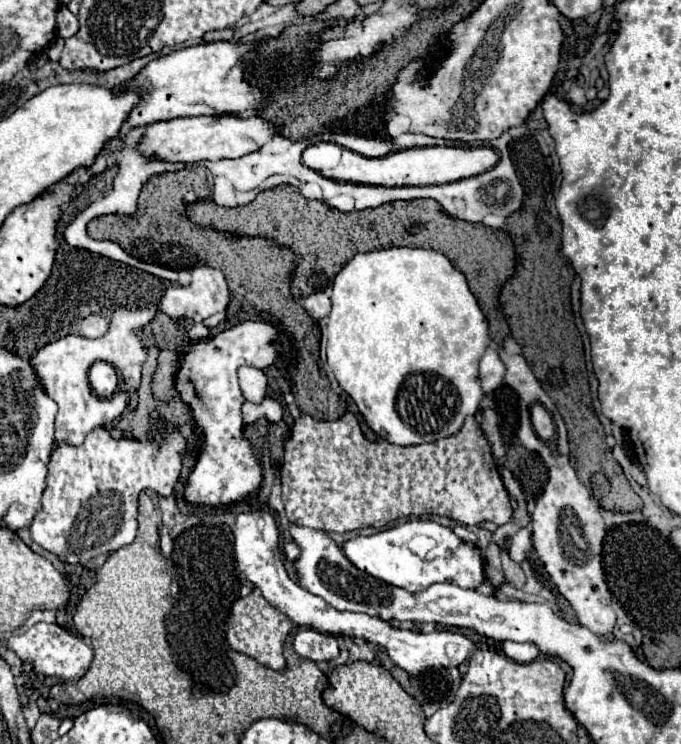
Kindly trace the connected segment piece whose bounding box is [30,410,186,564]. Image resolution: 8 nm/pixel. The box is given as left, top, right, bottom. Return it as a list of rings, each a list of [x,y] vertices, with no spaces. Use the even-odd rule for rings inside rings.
[[[154,410],[150,414],[152,428],[150,440],[136,440],[136,438],[120,438],[114,440],[106,428],[94,428],[82,446],[62,446],[54,450],[48,462],[46,474],[46,488],[42,492],[40,510],[36,512],[30,534],[32,540],[38,542],[42,548],[54,552],[62,562],[70,564],[88,564],[94,556],[102,552],[114,552],[122,546],[128,546],[136,538],[138,528],[138,494],[142,490],[156,490],[158,496],[172,496],[174,486],[180,478],[182,470],[182,456],[186,452],[186,438],[178,428],[170,428],[170,424]]]

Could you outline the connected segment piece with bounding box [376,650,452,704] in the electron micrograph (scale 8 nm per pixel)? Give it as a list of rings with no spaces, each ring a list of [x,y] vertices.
[[[380,650],[376,658],[400,682],[400,686],[412,698],[416,698],[418,702],[446,704],[450,700],[452,678],[450,678],[450,672],[448,670],[444,670],[444,668],[430,668],[430,670],[424,670],[424,674],[420,674],[418,678],[414,678],[406,670],[398,668],[384,650]]]

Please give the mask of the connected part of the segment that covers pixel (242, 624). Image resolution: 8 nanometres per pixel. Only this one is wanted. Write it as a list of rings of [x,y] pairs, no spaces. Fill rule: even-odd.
[[[254,588],[246,598],[238,598],[234,602],[230,618],[228,618],[226,640],[236,652],[242,652],[242,654],[258,660],[262,666],[280,672],[286,668],[286,660],[282,656],[282,644],[292,626],[294,624],[282,612],[278,612],[274,606],[270,606],[264,600],[264,596],[258,592],[258,588]]]

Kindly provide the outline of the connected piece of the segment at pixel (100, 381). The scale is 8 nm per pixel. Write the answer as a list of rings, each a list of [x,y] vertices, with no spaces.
[[[94,362],[90,368],[90,386],[98,396],[112,396],[118,386],[116,370],[106,362]]]

